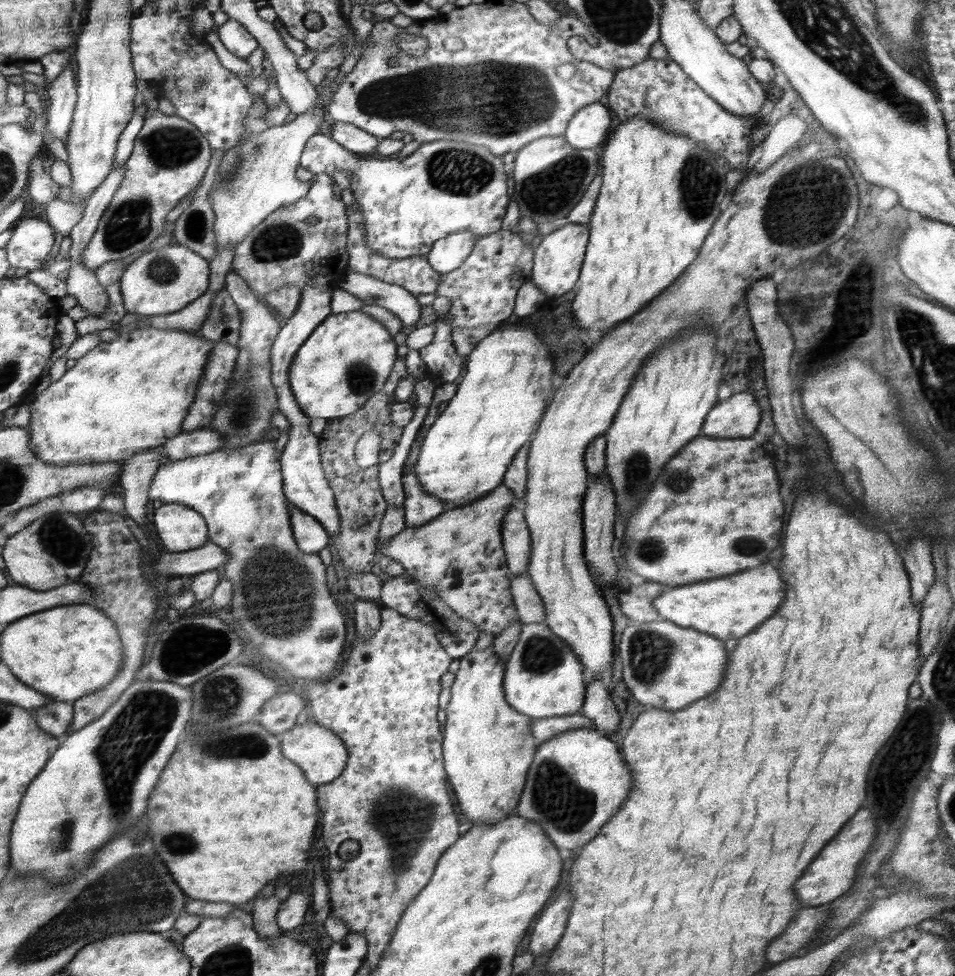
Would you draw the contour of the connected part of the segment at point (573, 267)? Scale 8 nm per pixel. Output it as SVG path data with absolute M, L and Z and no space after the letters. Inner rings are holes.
M567 223L553 233L544 235L538 243L533 259L533 270L530 280L544 296L557 298L576 289L584 266L585 252L588 250L590 228L586 225Z

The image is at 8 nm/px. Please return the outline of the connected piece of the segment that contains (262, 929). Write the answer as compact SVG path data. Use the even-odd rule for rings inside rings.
M268 898L268 900L254 900L254 908L251 915L253 916L253 924L256 926L257 932L261 938L268 940L270 943L281 938L284 933L278 926L276 915L281 906L278 898Z

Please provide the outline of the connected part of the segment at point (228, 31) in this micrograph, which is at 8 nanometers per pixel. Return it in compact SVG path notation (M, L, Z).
M228 19L224 24L221 24L218 34L226 50L243 59L249 57L259 46L254 36L234 19Z

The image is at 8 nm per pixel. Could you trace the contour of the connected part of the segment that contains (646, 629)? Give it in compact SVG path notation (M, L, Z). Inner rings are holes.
M660 618L656 621L629 624L620 636L618 652L622 658L622 676L628 690L635 700L647 707L664 710L680 710L688 704L712 694L722 678L726 668L726 650L718 637L700 632L693 628L684 628L674 621Z

